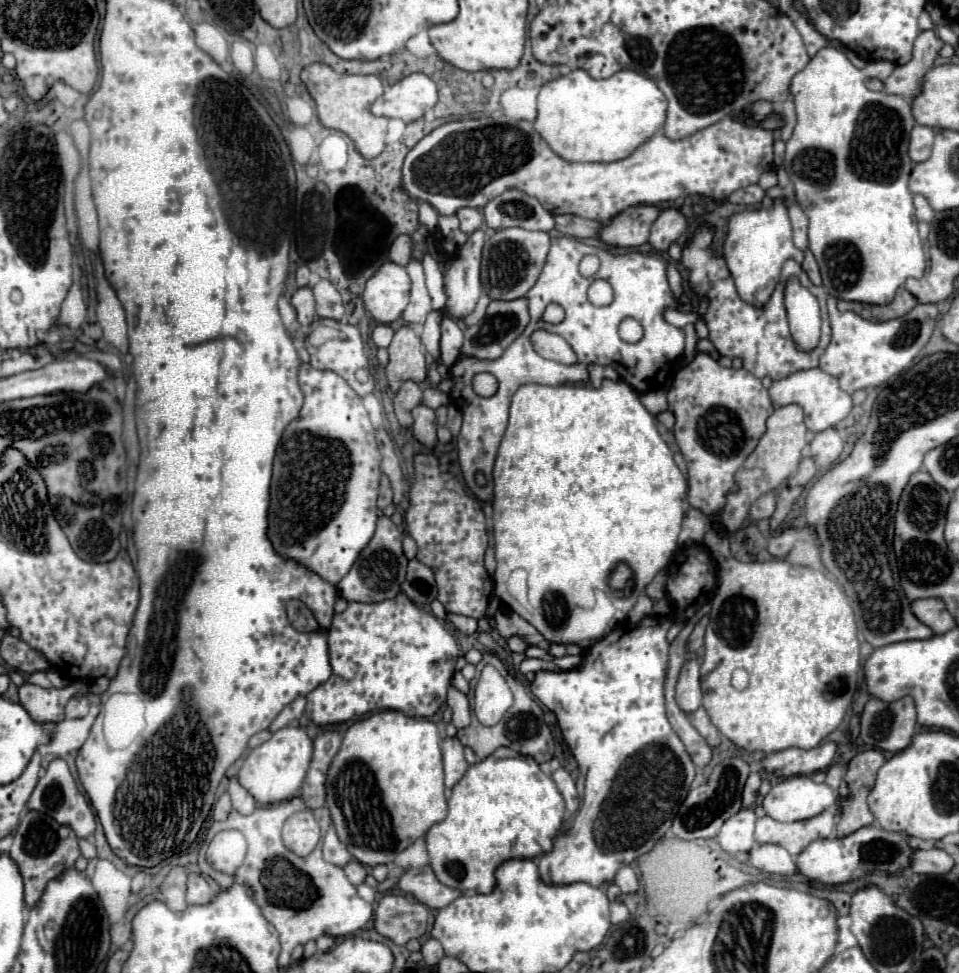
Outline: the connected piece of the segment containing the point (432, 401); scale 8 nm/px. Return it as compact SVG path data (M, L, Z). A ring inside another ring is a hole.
M428 387L426 391L424 391L424 401L422 401L426 407L432 407L432 409L438 409L440 405L448 405L448 397L444 395L444 393L440 393L440 391L436 391L436 389L432 389L432 387Z

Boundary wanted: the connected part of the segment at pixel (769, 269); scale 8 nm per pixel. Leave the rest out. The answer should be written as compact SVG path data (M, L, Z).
M776 199L774 207L770 207L770 209L740 211L728 219L728 233L726 233L726 241L724 241L724 259L726 259L726 265L730 269L730 275L736 283L736 291L742 301L746 301L758 309L764 307L780 281L780 271L788 257L802 261L804 253L800 249L796 249L796 245L792 241L792 227L790 227L788 211L780 199Z

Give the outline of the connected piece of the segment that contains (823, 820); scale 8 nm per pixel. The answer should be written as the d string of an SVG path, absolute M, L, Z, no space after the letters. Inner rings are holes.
M828 809L812 819L796 821L796 823L780 823L772 817L762 817L756 821L756 843L774 843L790 851L794 857L800 855L812 841L826 839L832 835L836 825L834 811Z

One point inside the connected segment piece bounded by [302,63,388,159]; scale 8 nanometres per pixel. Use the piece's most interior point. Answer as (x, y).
(343, 101)

